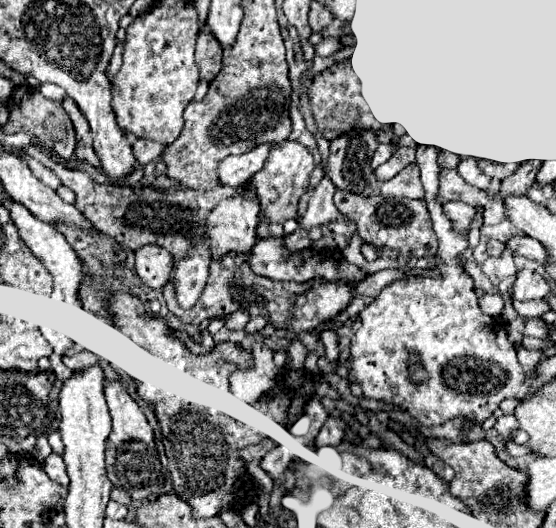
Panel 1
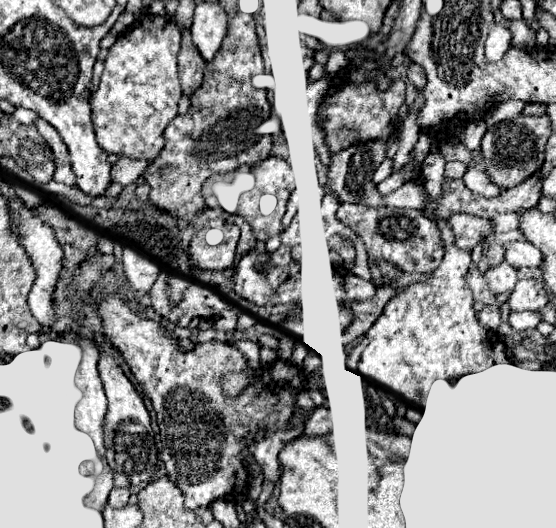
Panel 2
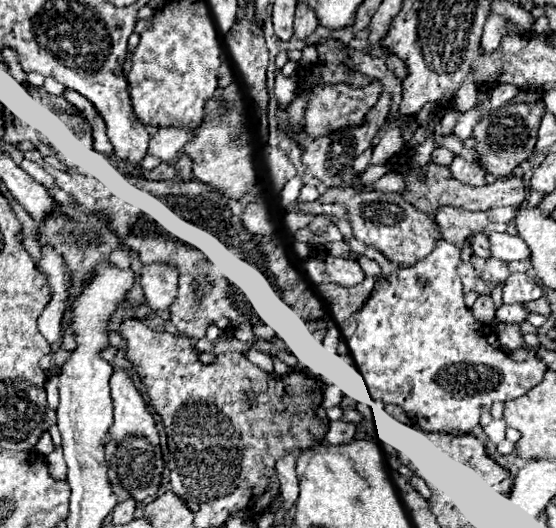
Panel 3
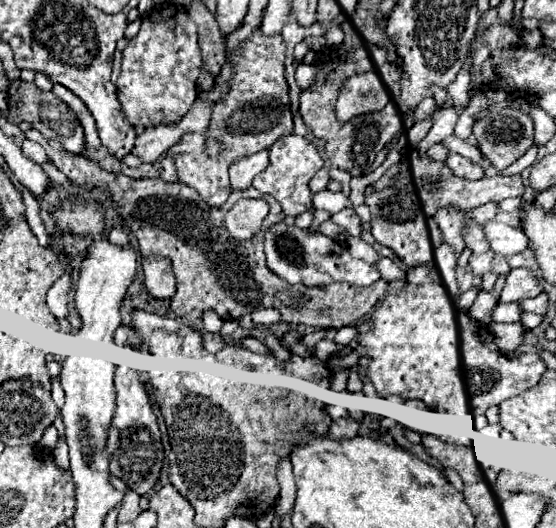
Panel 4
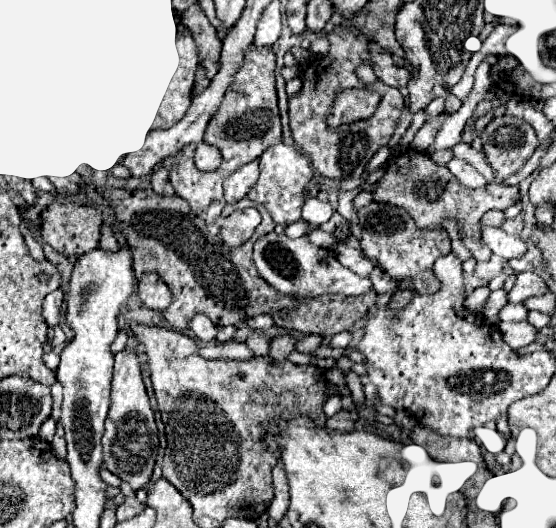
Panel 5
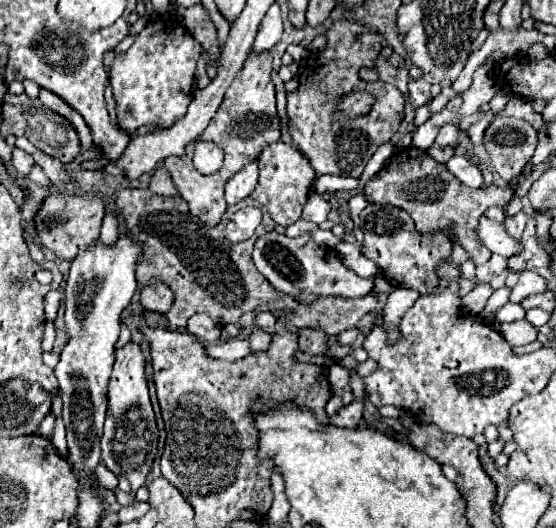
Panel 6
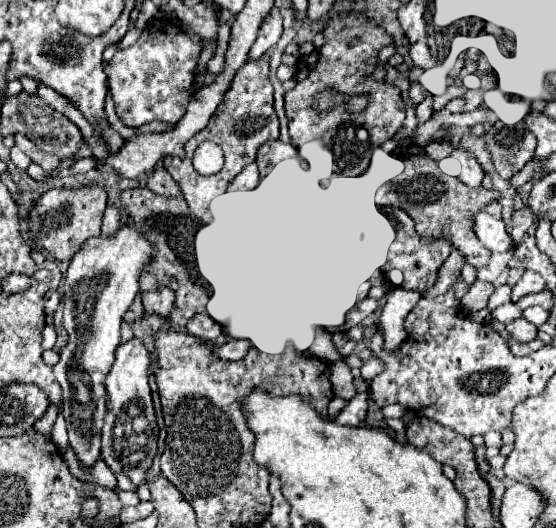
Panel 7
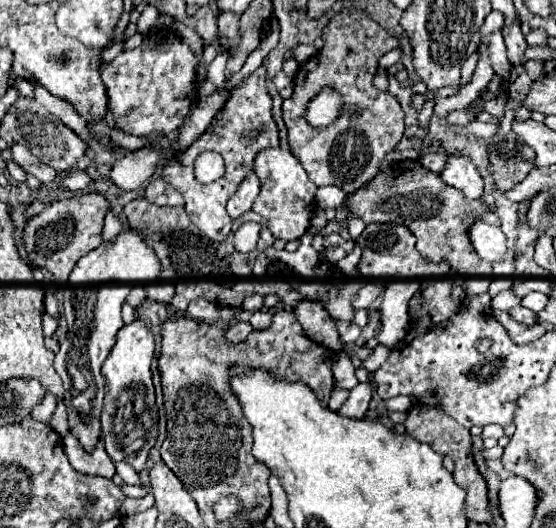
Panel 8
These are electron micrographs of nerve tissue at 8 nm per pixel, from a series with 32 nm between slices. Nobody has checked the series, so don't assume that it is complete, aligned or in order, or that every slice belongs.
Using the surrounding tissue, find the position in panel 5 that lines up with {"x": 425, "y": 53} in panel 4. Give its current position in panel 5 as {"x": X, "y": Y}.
{"x": 433, "y": 57}

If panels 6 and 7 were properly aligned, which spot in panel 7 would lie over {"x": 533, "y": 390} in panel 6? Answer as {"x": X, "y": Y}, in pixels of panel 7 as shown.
{"x": 533, "y": 390}

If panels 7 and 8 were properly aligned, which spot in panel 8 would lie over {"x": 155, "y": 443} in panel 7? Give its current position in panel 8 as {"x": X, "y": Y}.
{"x": 155, "y": 432}

